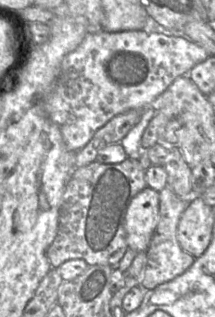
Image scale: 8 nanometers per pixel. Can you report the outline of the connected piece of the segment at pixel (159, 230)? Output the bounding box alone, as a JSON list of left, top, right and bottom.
[141,186,195,290]

